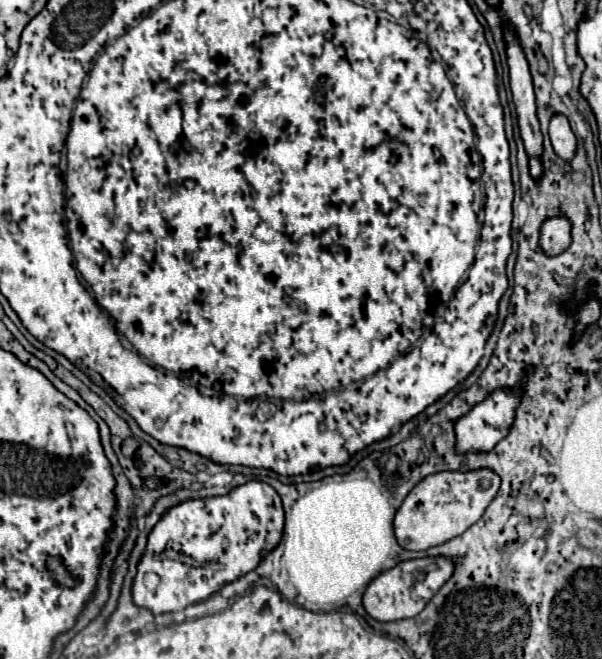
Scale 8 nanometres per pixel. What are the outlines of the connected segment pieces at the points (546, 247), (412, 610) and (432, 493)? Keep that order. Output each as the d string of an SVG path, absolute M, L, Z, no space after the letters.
M550 216L540 226L540 248L546 256L558 256L572 242L572 222L566 216Z
M420 558L400 562L398 566L378 574L364 592L364 608L378 622L394 622L420 614L426 602L440 590L440 586L452 576L452 562L448 558Z
M438 472L426 476L412 492L406 496L394 518L396 540L406 550L428 550L432 546L444 544L460 536L470 528L486 510L492 496L496 496L500 478L494 472Z

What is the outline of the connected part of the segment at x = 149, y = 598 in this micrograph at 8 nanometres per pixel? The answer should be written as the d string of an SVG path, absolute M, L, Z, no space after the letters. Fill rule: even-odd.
M250 480L242 486L236 486L224 496L196 498L196 500L186 500L182 504L176 504L162 514L162 518L148 534L146 550L138 562L138 572L132 580L132 602L140 608L150 610L152 614L184 610L194 602L202 602L210 594L214 594L220 586L254 570L260 562L260 554L264 550L272 550L280 542L282 528L284 528L284 510L282 510L280 496L270 484L258 480ZM150 572L154 572L160 580L154 590L150 590L144 584L144 578Z

